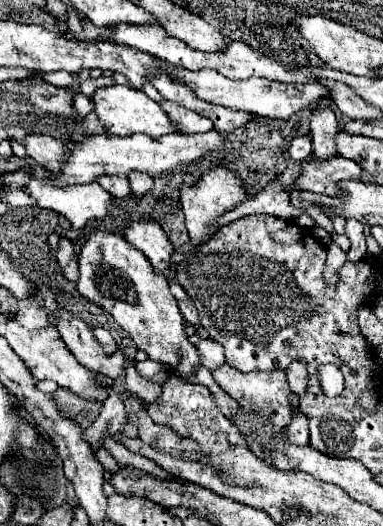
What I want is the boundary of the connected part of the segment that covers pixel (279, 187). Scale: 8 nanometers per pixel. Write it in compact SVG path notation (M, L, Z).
M292 161L290 167L282 175L278 175L274 181L270 181L266 185L264 191L258 193L258 197L252 197L248 201L238 203L230 211L217 217L214 224L221 227L242 217L257 214L274 215L274 217L282 217L286 221L300 217L302 211L300 209L294 209L288 203L288 195L290 195L288 185L290 183L286 183L290 179L294 181L296 175L298 175L298 171L300 171L300 163L298 161Z

